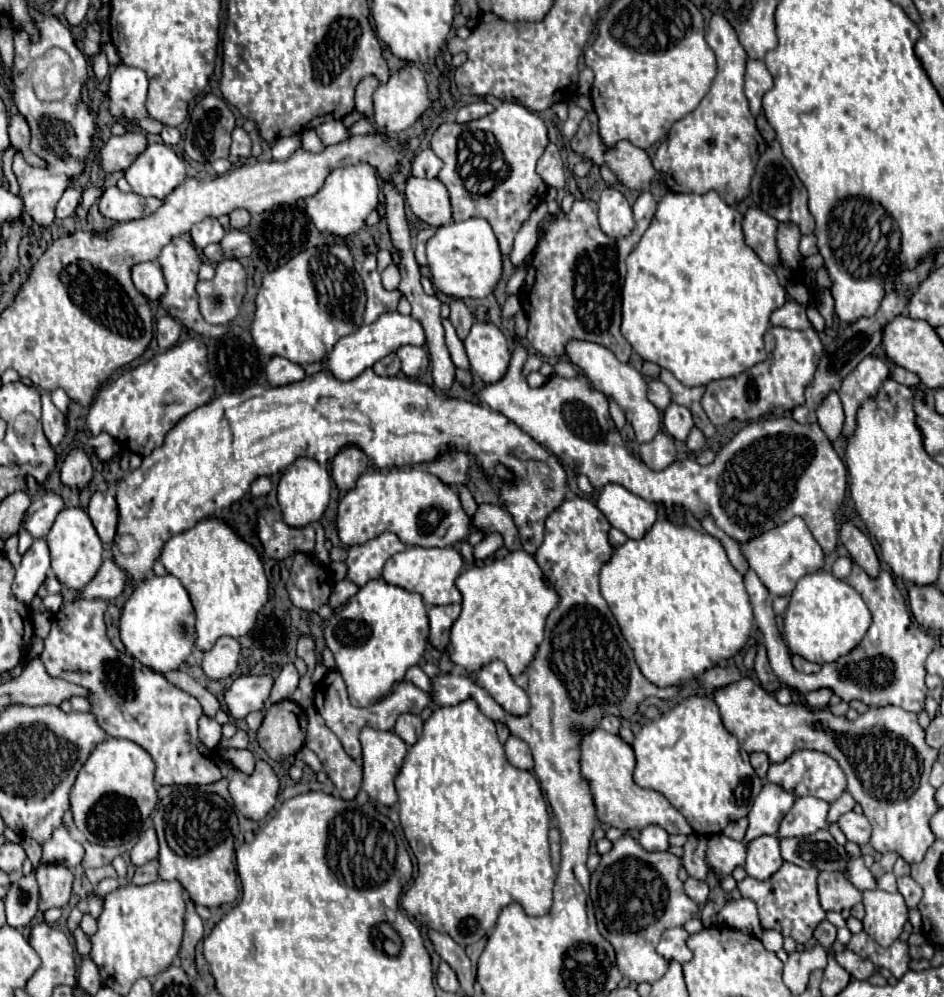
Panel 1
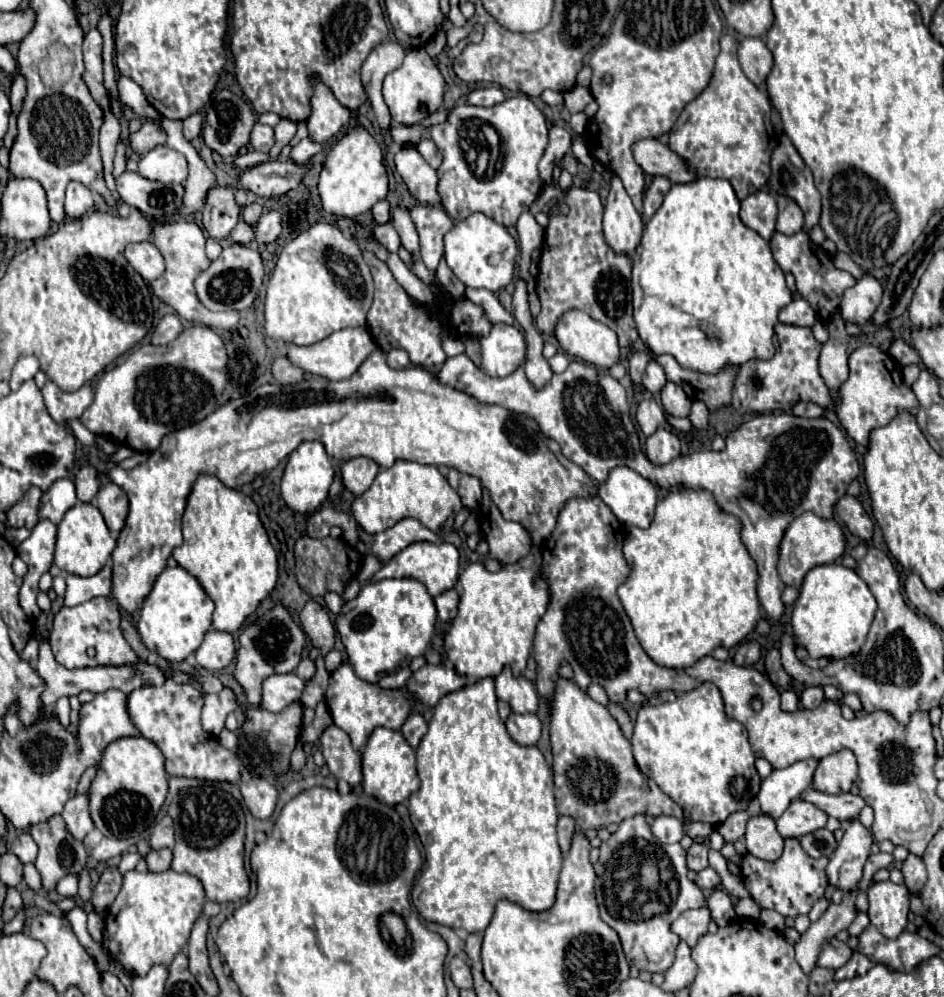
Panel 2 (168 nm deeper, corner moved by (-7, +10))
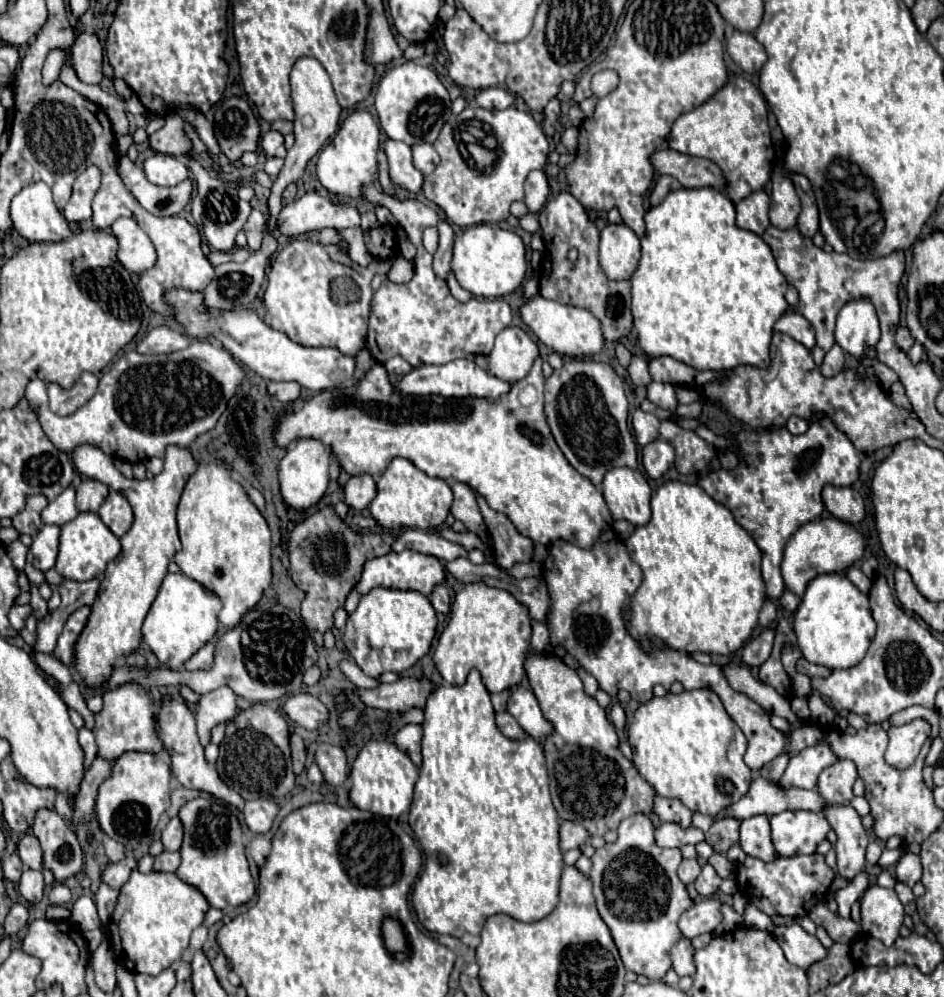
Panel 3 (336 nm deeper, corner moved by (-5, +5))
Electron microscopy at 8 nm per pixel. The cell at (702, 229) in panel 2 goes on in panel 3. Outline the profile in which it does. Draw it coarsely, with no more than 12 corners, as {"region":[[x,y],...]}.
{"region":[[715,187],[645,215],[641,349],[771,365],[787,279]]}

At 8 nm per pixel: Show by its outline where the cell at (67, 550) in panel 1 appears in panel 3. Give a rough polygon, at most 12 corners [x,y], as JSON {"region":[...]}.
{"region":[[97,513],[61,525],[55,569],[89,581],[121,551]]}

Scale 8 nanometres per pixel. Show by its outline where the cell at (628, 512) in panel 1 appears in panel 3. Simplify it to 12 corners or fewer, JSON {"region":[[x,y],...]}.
{"region":[[627,467],[601,487],[613,521],[649,523],[651,487]]}

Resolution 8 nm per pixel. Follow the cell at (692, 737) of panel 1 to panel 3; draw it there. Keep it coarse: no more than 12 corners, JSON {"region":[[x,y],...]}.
{"region":[[709,689],[639,705],[627,739],[657,795],[717,817],[753,781]]}

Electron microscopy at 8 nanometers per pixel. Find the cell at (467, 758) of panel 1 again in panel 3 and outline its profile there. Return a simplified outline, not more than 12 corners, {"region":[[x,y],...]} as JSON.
{"region":[[477,669],[427,699],[409,825],[431,933],[539,921],[563,853],[543,747]]}

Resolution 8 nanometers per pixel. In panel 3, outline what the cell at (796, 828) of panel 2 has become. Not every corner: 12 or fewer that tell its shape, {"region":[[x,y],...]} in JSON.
{"region":[[819,813],[771,817],[775,851],[809,855],[827,837]]}

